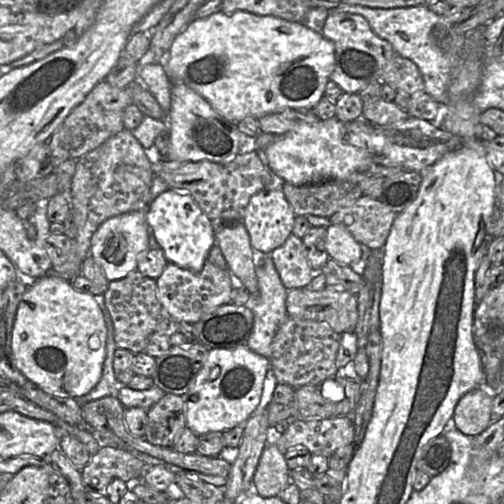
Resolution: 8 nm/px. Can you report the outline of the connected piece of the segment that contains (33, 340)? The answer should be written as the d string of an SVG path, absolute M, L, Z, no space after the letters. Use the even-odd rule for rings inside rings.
M46 275L36 279L23 294L18 306L12 331L12 355L16 367L27 377L28 380L36 384L47 393L60 397L81 397L99 382L102 376L102 368L106 357L107 328L103 313L93 295L82 293L72 286L72 282L54 275Z

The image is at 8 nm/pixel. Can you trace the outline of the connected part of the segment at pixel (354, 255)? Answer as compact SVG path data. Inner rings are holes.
M331 224L326 229L325 248L330 259L361 270L363 247L344 228Z

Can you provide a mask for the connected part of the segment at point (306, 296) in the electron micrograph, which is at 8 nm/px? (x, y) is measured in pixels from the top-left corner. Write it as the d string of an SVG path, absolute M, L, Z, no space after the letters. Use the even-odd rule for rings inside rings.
M331 286L319 291L308 288L287 290L286 310L289 317L327 323L338 334L354 331L358 320L357 296Z

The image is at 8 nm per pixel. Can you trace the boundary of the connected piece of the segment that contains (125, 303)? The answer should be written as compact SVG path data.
M135 270L124 278L110 281L103 297L112 320L117 348L127 349L137 354L144 350L149 337L154 332L166 335L168 323L172 319L158 299L156 280Z

